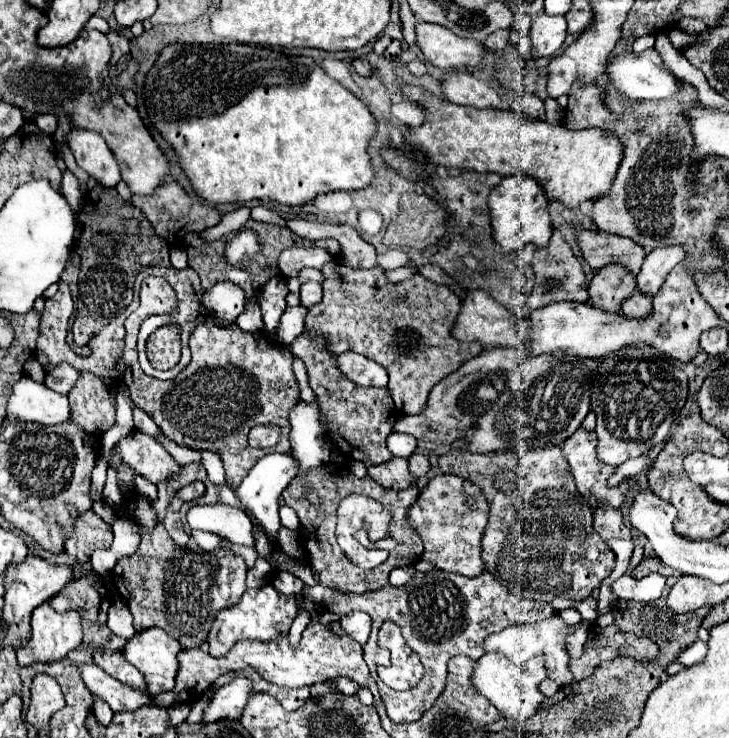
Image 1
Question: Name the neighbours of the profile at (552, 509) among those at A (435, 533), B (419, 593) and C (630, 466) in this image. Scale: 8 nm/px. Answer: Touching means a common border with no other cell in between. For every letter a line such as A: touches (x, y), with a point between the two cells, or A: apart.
A: touches (489, 510)
B: touches (512, 592)
C: apart

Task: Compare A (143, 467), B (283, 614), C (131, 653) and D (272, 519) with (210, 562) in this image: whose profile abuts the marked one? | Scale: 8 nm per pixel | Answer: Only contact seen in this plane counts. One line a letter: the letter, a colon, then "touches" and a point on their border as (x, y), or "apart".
A: touches (170, 477)
B: touches (219, 612)
C: touches (164, 631)
D: apart

